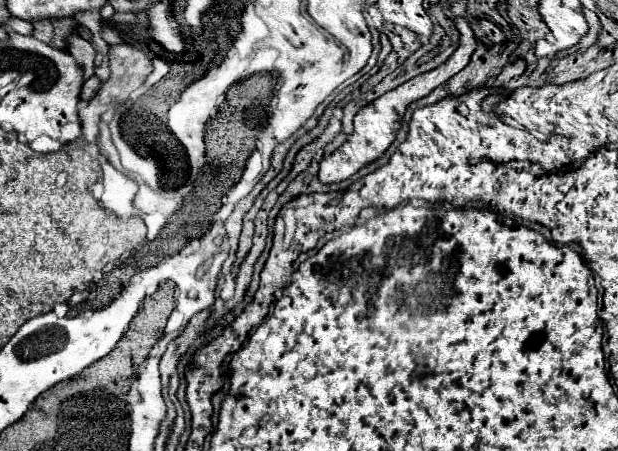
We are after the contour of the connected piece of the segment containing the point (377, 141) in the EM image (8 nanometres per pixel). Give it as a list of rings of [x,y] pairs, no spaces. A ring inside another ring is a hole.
[[[456,18],[456,28],[460,32],[460,42],[458,42],[458,48],[454,50],[454,54],[444,64],[440,64],[438,68],[434,68],[434,70],[430,70],[426,74],[414,76],[412,80],[400,84],[398,88],[382,94],[374,102],[370,102],[370,104],[366,104],[366,106],[362,106],[358,110],[358,114],[354,116],[354,132],[348,136],[348,140],[338,150],[334,150],[332,154],[328,154],[328,156],[322,158],[320,172],[318,172],[318,178],[322,182],[340,182],[340,180],[346,180],[354,172],[358,172],[362,166],[366,166],[368,162],[374,162],[376,158],[380,158],[388,150],[388,146],[394,142],[396,132],[398,132],[400,122],[402,122],[402,116],[406,112],[406,106],[410,102],[414,102],[414,100],[430,94],[430,90],[434,90],[436,86],[444,84],[448,78],[452,78],[456,72],[460,72],[468,64],[468,60],[470,60],[470,56],[472,56],[472,52],[476,48],[476,36],[474,36],[474,32],[472,32],[472,28],[470,28],[470,24],[468,24],[466,18]]]

